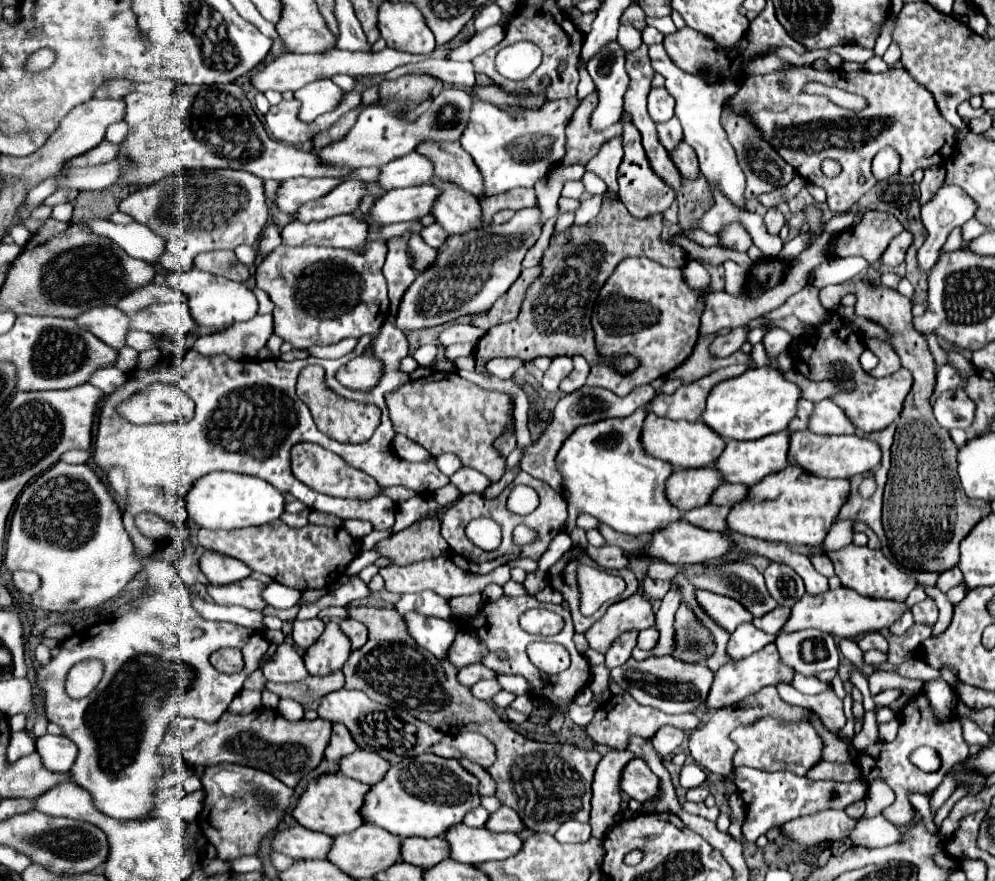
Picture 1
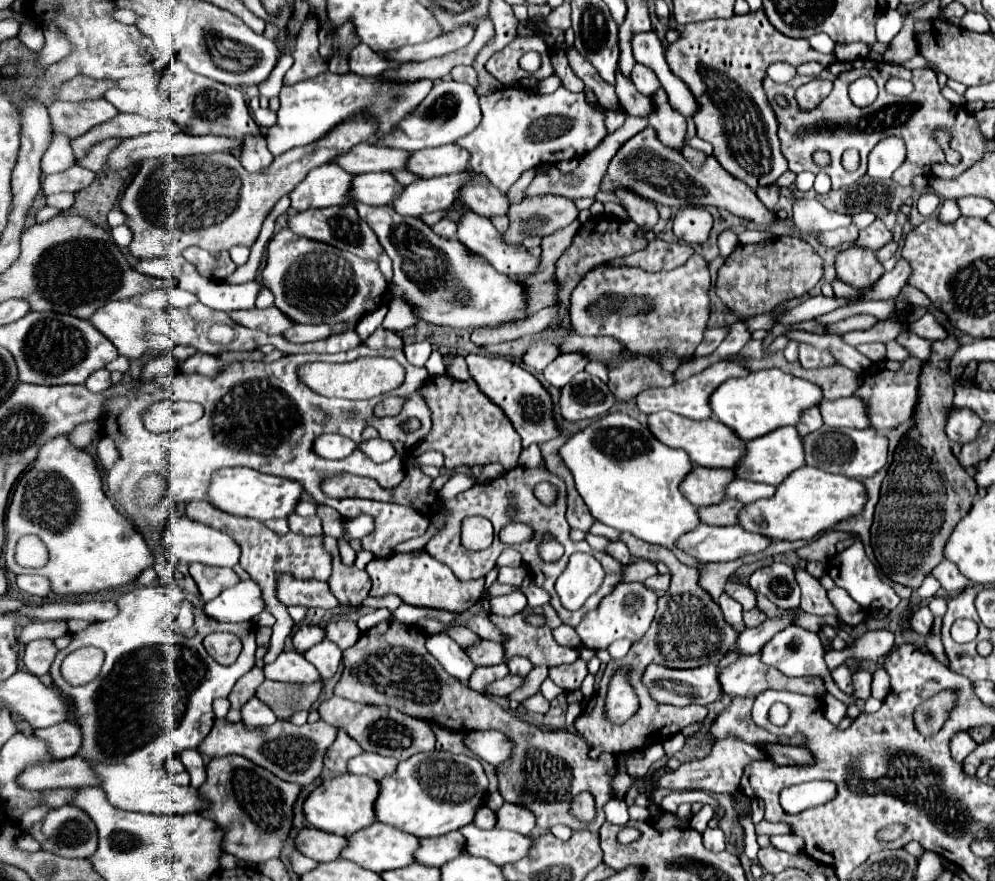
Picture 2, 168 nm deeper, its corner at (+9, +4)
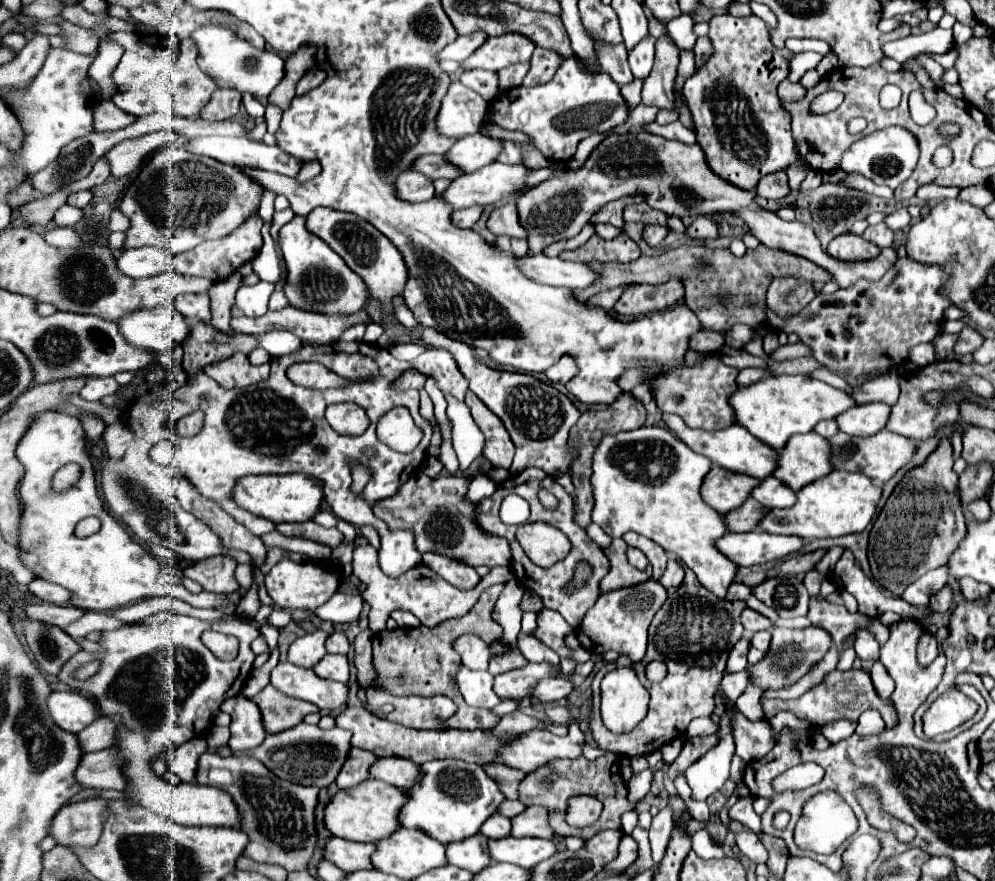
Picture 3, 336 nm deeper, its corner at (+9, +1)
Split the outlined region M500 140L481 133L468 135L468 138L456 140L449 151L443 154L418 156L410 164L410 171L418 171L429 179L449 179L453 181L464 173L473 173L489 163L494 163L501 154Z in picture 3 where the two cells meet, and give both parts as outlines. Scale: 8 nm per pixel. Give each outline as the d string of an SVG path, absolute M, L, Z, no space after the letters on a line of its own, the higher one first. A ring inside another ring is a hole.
M478 132L468 135L468 138L456 140L444 156L446 163L464 174L473 173L489 163L494 163L501 150L500 140Z
M427 154L418 156L416 160L410 164L410 171L418 171L429 179L436 180L437 178L449 179L453 181L457 176L461 176L461 171L458 171L450 163L446 163L443 154Z

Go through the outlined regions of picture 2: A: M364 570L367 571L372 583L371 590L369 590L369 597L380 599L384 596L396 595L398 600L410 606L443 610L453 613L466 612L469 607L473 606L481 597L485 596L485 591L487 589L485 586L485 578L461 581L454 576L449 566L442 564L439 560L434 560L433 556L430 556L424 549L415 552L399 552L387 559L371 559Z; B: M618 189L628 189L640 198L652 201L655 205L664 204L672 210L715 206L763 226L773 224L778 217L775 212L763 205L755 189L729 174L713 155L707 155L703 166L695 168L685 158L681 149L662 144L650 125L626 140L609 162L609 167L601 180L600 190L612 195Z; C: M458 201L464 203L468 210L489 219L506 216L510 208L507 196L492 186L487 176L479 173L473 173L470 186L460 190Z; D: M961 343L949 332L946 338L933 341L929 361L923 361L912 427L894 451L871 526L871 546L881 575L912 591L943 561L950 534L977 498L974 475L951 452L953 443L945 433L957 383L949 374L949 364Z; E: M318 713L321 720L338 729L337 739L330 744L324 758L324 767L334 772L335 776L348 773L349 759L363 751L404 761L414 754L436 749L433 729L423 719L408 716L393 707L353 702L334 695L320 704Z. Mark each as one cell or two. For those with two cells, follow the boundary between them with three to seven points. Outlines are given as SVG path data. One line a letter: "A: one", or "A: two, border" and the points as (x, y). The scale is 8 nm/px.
A: one
B: one
C: one
D: one
E: two, border (338, 729), (342, 729), (364, 750)

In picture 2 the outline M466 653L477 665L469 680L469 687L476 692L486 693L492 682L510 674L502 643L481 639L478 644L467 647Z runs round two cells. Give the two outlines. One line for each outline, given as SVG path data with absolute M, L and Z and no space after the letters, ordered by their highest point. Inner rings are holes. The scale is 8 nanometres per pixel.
M481 639L481 642L478 642L478 644L467 647L466 653L477 667L498 666L498 664L506 663L502 643L488 639Z
M498 664L498 666L477 667L471 673L469 687L479 693L486 693L488 687L495 680L505 678L510 674L510 668L507 664Z

